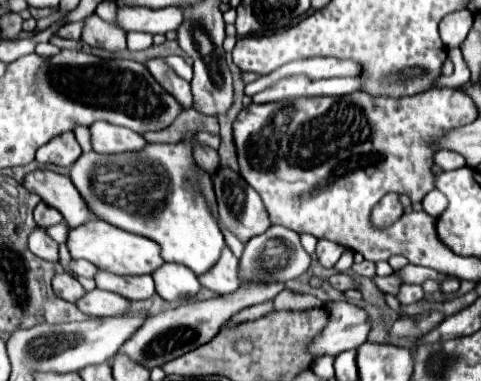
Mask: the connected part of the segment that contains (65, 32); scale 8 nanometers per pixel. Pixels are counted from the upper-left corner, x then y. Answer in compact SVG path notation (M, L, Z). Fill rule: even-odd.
M72 22L72 24L64 24L56 30L56 36L60 38L72 38L72 40L80 40L80 30L82 30L82 22Z

